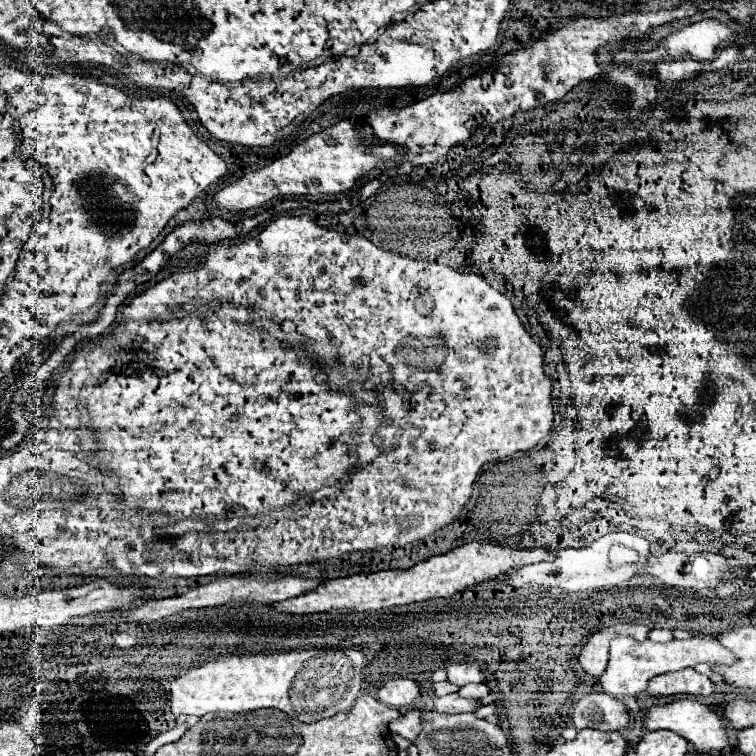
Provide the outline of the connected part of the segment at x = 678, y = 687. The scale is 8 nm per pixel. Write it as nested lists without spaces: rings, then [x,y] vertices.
[[[683,669],[675,673],[665,673],[653,677],[647,687],[649,697],[669,697],[669,695],[711,695],[713,683],[709,677],[697,673],[695,669]]]

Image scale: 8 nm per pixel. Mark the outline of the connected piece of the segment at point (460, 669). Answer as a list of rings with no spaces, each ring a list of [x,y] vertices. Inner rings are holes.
[[[453,663],[447,667],[449,671],[449,681],[463,687],[467,683],[485,683],[487,677],[483,675],[483,671],[475,665],[465,665],[465,663]]]

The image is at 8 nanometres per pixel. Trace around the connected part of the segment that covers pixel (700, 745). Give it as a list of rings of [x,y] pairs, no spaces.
[[[681,697],[681,699],[673,701],[673,703],[669,703],[669,705],[653,707],[643,719],[645,719],[645,727],[649,731],[669,729],[669,731],[675,731],[677,735],[687,737],[687,741],[699,753],[721,753],[725,747],[729,747],[729,735],[727,735],[727,729],[723,725],[723,719],[719,717],[719,713],[713,707],[703,705],[697,699]]]

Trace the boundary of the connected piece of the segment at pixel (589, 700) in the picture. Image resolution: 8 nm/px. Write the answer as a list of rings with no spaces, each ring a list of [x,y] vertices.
[[[593,693],[577,703],[573,723],[579,731],[587,727],[599,731],[625,731],[629,729],[629,711],[611,695]]]

